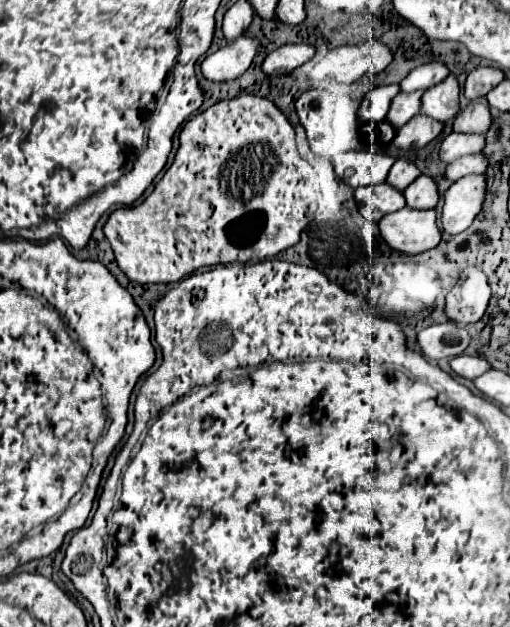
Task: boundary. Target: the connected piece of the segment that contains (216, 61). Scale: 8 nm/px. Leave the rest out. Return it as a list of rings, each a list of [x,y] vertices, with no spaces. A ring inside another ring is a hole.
[[[242,35],[230,41],[202,61],[202,75],[210,81],[232,81],[240,77],[250,67],[258,45],[260,41],[252,35]]]

